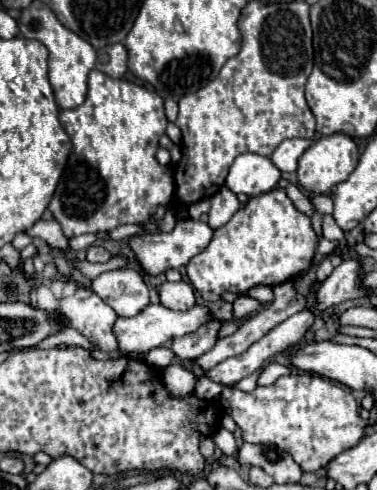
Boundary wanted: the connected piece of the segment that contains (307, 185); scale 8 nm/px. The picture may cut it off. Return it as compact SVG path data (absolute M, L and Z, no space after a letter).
M332 133L332 135L326 135L326 137L318 137L300 157L298 183L300 183L300 187L304 187L306 191L312 191L316 195L328 193L334 185L348 179L348 175L354 171L354 167L358 163L358 157L360 157L358 145L350 135Z

